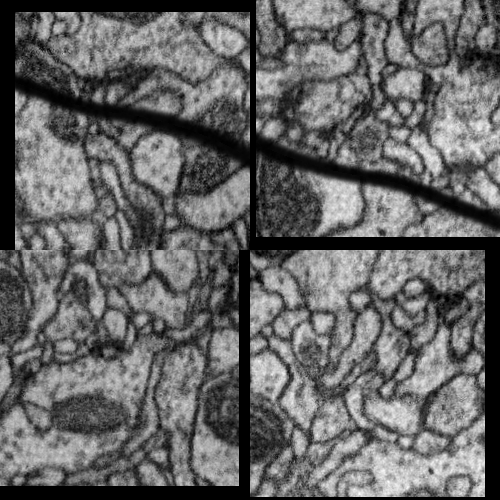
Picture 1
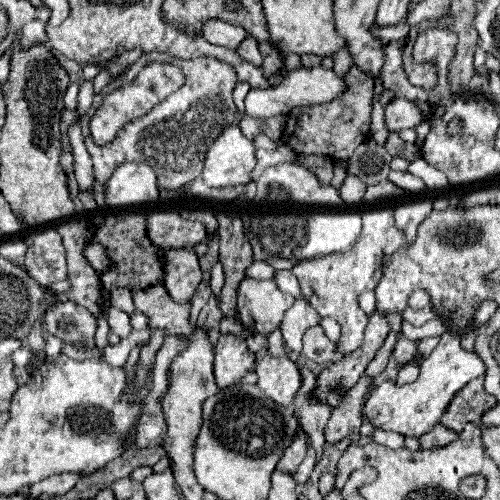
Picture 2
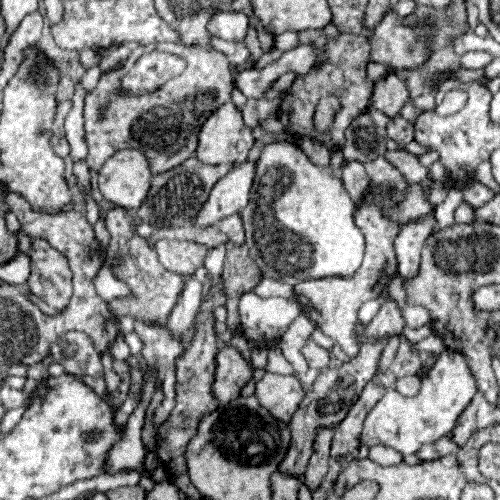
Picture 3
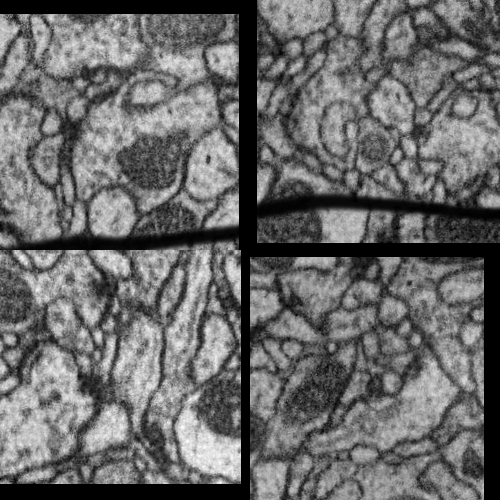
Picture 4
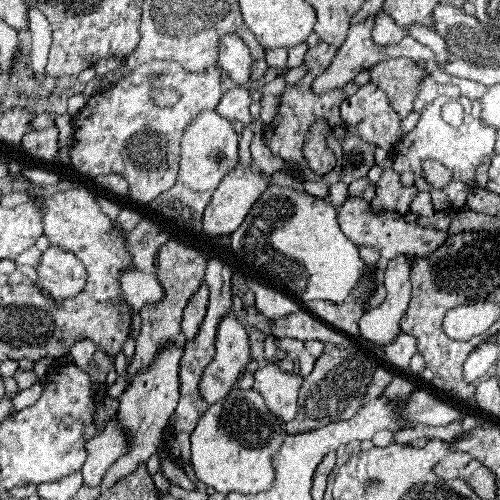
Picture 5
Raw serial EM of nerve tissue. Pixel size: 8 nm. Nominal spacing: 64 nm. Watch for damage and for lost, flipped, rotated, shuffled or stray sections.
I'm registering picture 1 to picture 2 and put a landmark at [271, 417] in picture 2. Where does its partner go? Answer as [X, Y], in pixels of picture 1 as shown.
[260, 417]

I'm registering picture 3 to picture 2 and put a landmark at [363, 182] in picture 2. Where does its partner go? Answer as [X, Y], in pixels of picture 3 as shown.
[359, 158]

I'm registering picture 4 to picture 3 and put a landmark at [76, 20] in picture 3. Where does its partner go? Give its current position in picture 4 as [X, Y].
[65, 41]

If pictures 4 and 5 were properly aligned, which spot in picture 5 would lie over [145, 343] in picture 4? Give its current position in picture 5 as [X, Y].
[166, 355]

